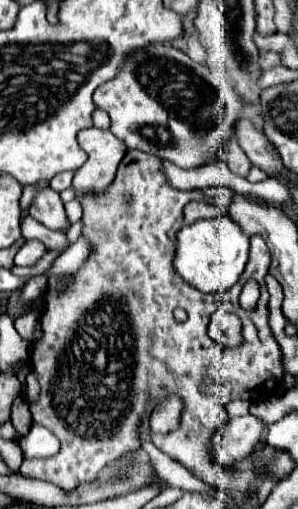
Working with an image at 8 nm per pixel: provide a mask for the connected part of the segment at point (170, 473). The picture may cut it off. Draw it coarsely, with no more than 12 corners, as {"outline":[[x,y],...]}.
{"outline":[[147,411],[140,427],[141,449],[169,486],[214,493],[212,487],[158,450],[149,437]]}

